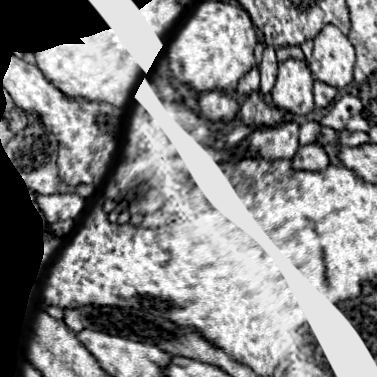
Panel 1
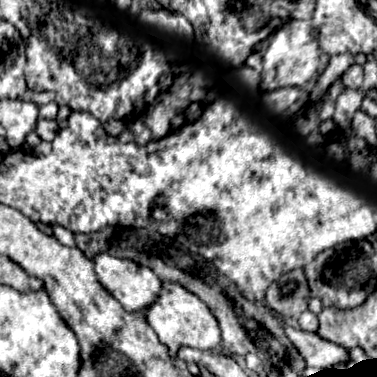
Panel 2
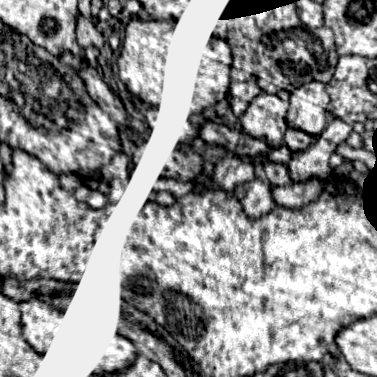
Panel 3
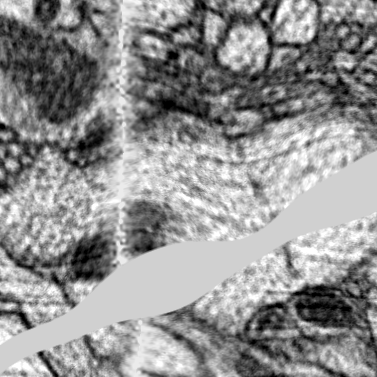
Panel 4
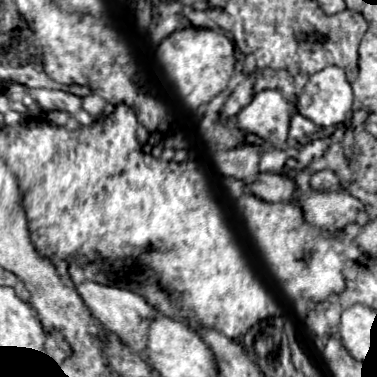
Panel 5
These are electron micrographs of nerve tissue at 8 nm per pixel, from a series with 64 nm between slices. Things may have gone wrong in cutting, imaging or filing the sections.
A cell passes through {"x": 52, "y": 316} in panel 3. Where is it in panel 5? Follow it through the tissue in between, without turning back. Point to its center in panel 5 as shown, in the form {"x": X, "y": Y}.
{"x": 125, "y": 315}

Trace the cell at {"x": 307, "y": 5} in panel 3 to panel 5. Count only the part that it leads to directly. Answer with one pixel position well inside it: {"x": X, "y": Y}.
{"x": 330, "y": 2}

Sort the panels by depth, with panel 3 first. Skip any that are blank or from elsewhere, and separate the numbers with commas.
3, 2, 4, 1, 5

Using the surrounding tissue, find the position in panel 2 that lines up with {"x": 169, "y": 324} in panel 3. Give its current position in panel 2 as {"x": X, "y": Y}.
{"x": 188, "y": 241}

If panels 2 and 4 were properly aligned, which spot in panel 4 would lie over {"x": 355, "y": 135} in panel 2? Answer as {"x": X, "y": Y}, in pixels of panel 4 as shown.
{"x": 356, "y": 82}

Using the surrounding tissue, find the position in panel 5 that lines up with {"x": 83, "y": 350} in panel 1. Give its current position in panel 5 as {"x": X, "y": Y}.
{"x": 79, "y": 298}

